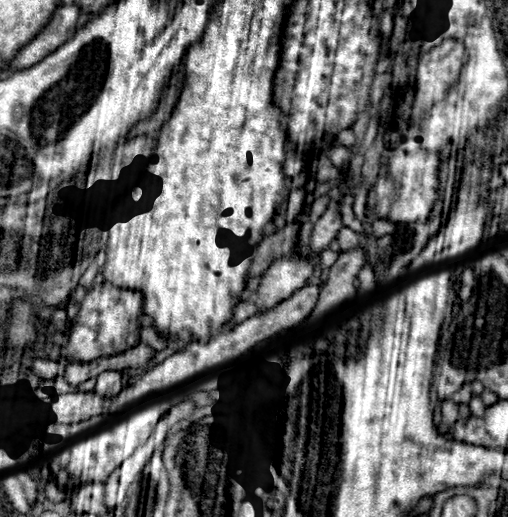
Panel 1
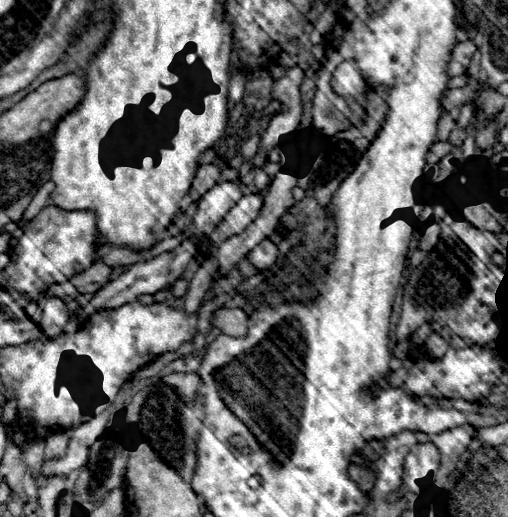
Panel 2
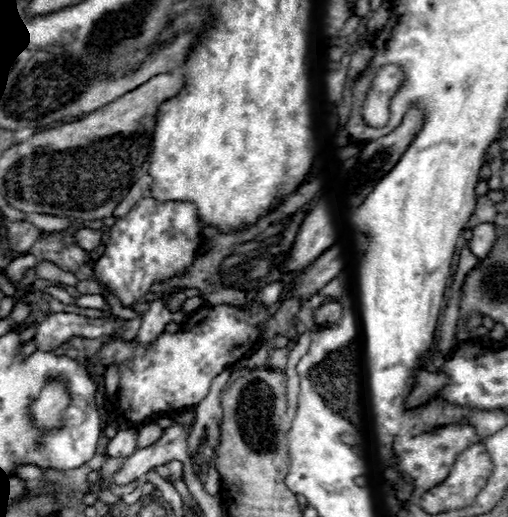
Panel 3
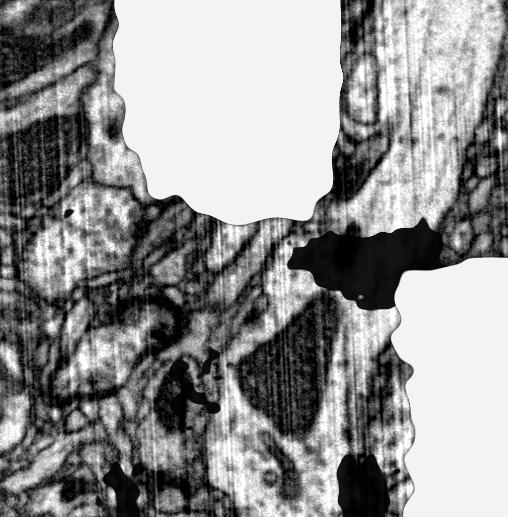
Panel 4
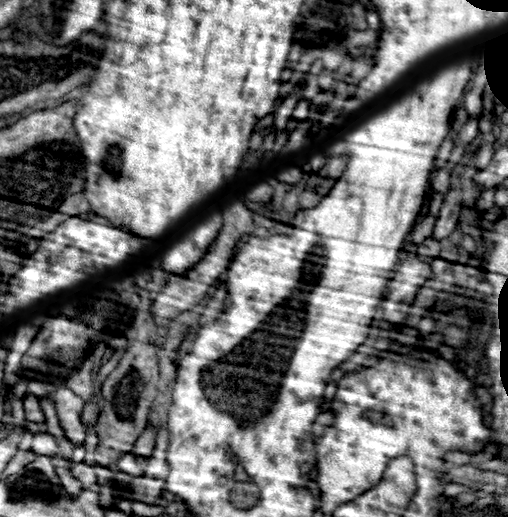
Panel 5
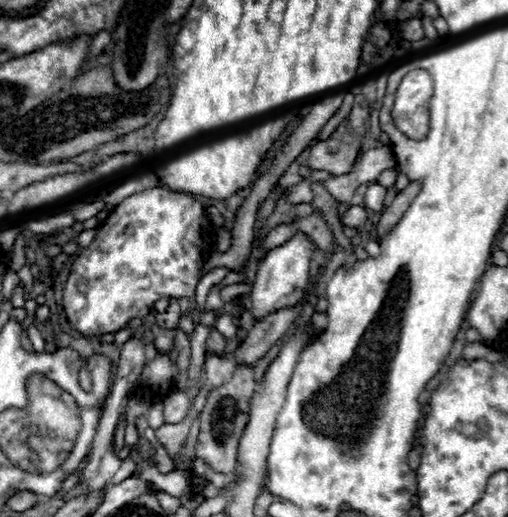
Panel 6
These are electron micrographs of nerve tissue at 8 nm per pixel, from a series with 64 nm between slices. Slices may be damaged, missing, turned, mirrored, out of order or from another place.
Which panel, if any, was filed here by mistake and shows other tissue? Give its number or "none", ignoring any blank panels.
none

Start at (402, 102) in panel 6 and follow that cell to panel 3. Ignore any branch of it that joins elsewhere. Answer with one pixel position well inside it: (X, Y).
(388, 79)

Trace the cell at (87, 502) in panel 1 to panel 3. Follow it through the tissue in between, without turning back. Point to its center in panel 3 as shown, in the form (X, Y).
(148, 434)

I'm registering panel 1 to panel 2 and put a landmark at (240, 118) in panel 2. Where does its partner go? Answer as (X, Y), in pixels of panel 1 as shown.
(297, 196)

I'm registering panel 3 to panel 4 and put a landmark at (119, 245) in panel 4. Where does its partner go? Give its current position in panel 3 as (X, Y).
(189, 257)

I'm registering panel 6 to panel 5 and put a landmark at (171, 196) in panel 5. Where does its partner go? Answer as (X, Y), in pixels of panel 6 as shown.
(226, 157)

